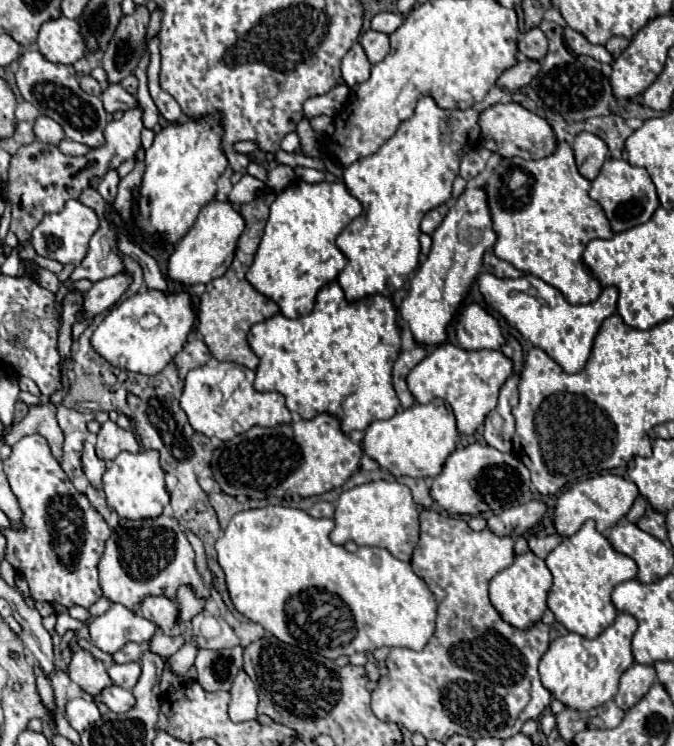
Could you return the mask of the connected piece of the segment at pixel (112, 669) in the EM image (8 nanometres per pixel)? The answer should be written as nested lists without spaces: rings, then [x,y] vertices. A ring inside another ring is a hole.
[[[127,662],[127,664],[113,664],[109,666],[109,676],[113,684],[131,690],[137,684],[137,678],[141,676],[141,666],[139,662]]]

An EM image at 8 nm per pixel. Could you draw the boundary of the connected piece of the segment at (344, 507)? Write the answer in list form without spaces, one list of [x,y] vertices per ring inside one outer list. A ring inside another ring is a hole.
[[[377,480],[343,492],[335,506],[335,528],[331,532],[331,542],[345,544],[347,540],[357,542],[359,546],[387,548],[395,558],[409,562],[419,540],[419,512],[411,490],[399,482]]]

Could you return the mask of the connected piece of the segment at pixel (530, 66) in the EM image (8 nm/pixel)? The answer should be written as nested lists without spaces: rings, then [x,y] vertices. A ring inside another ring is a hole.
[[[521,60],[513,68],[505,70],[499,76],[497,86],[513,94],[515,90],[527,86],[537,76],[537,72],[539,72],[539,62],[535,62],[535,60]]]

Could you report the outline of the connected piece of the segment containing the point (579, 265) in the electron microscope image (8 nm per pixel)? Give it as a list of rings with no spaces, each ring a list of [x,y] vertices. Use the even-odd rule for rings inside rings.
[[[559,142],[557,152],[551,154],[549,158],[541,158],[541,160],[505,158],[495,168],[495,174],[485,182],[487,202],[493,216],[493,228],[499,236],[493,246],[497,258],[517,266],[517,270],[523,270],[527,274],[545,280],[547,284],[557,288],[571,304],[589,304],[601,296],[603,286],[585,264],[583,252],[591,240],[613,236],[605,212],[587,194],[589,186],[591,182],[579,174],[573,158],[573,150],[567,142]]]

